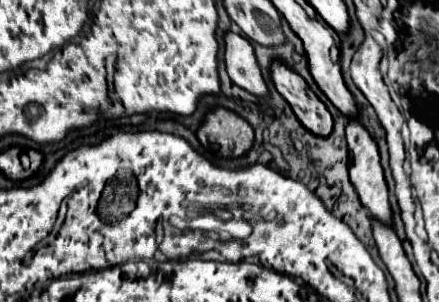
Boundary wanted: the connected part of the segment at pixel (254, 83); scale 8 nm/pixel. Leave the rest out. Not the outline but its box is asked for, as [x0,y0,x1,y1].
[225,31,269,97]

